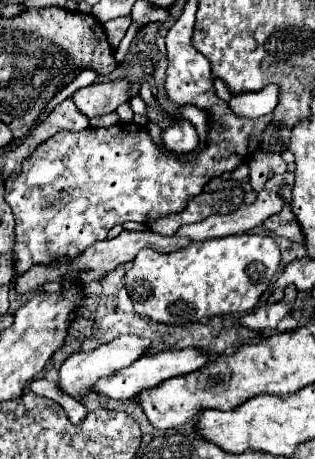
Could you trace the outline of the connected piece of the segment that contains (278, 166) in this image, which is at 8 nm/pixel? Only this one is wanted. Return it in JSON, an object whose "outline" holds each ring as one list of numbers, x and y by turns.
{"outline":[[257,152,257,154,249,160,249,168,249,183,254,191,260,192,263,190,269,174,271,174,271,172,275,174,275,170,277,170,279,174,283,174,283,172,287,170,287,164,283,162,283,158,281,158,279,152]]}

